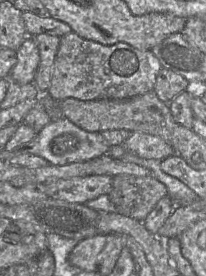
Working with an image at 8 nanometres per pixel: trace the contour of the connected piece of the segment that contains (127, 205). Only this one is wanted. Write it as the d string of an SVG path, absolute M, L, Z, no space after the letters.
M115 175L108 197L116 212L143 222L157 202L168 195L166 186L153 175Z

